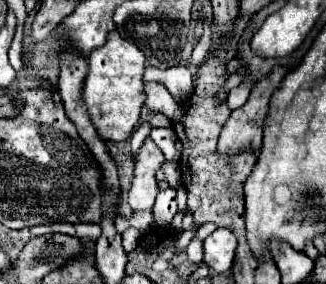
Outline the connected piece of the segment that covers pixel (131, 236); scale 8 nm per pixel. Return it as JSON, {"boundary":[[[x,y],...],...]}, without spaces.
{"boundary":[[[128,227],[124,233],[122,233],[122,241],[124,241],[124,251],[130,255],[130,251],[134,251],[134,247],[138,247],[140,243],[140,231],[134,229],[134,227]]]}

